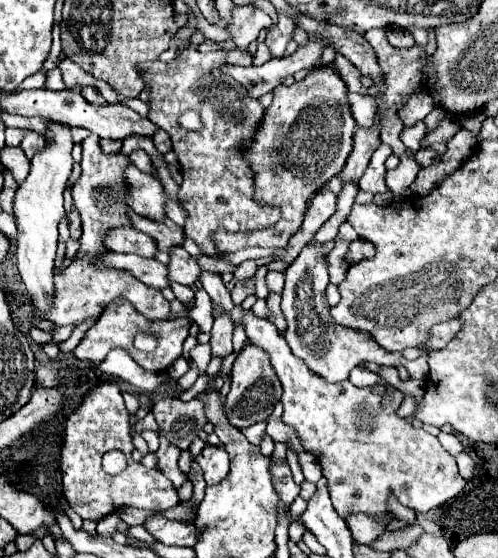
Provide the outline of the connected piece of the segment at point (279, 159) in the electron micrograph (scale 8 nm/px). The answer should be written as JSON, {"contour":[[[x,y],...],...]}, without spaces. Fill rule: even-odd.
{"contour":[[[332,63],[314,67],[304,81],[290,87],[278,85],[274,101],[266,109],[256,141],[248,147],[248,163],[256,173],[256,201],[280,205],[282,217],[276,225],[262,231],[216,231],[214,241],[222,253],[234,253],[248,245],[258,247],[284,247],[288,239],[300,229],[306,209],[306,199],[328,183],[330,177],[342,171],[350,151],[356,121],[348,103],[348,87]]]}

